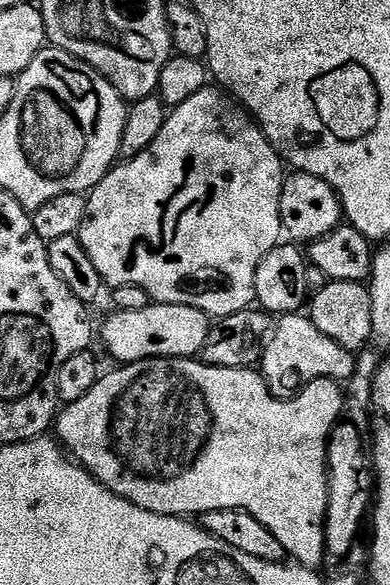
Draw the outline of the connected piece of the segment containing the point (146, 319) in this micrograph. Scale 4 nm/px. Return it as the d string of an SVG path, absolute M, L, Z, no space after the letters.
M155 301L149 302L146 309L130 309L129 311L116 311L104 323L104 328L99 328L98 335L104 338L104 347L117 360L117 364L123 365L125 363L137 363L143 359L190 359L199 356L206 345L206 337L211 333L214 323L213 320L206 314L202 313L202 309L194 309L190 305L170 305L169 303L157 303Z

